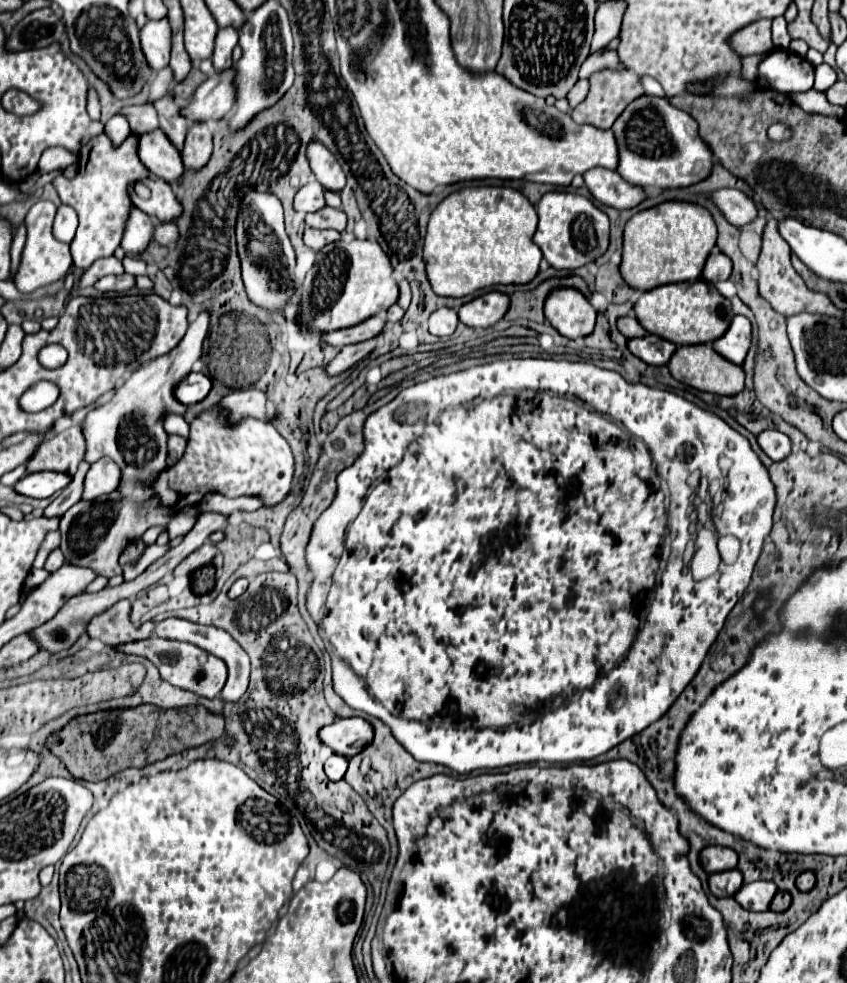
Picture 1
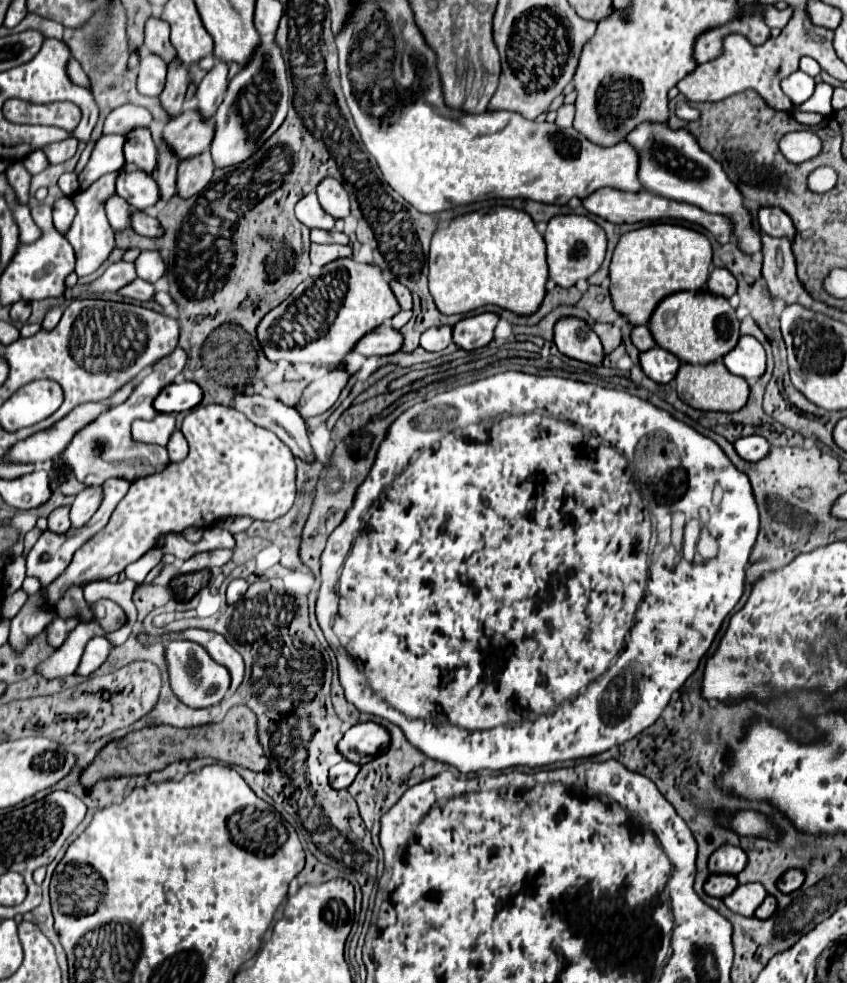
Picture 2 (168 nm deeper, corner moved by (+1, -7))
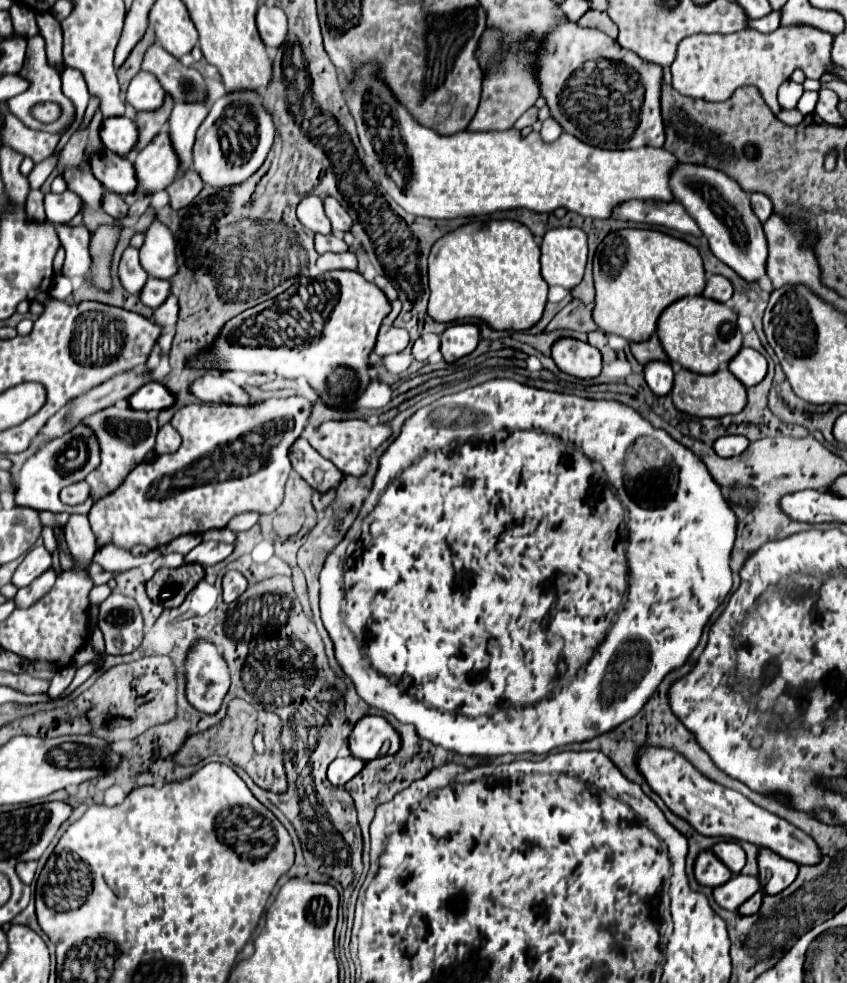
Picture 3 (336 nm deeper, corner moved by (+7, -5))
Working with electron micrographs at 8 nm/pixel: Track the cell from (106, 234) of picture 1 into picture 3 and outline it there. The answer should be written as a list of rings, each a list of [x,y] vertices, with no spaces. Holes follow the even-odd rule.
[[[52,223],[64,250],[66,262],[62,274],[68,278],[82,278],[88,274],[92,258],[90,258],[90,230],[86,226],[70,226],[70,224]]]

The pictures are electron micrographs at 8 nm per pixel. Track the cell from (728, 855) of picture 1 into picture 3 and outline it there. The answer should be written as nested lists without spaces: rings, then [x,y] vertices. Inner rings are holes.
[[[718,842],[712,846],[712,852],[732,870],[732,874],[740,874],[746,862],[746,854],[736,842]]]

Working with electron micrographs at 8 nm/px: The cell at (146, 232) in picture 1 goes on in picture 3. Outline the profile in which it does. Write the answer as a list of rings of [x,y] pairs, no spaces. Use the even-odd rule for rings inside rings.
[[[68,168],[64,170],[64,178],[68,182],[68,188],[76,192],[86,202],[86,206],[100,210],[100,196],[104,196],[104,186],[96,180],[96,176],[92,176],[92,172]]]

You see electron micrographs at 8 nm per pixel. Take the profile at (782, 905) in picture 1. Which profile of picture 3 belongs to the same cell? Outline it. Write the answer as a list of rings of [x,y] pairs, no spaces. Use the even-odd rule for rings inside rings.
[[[756,892],[756,896],[748,898],[740,908],[738,912],[740,914],[756,914],[760,910],[760,904],[762,904],[762,892]]]

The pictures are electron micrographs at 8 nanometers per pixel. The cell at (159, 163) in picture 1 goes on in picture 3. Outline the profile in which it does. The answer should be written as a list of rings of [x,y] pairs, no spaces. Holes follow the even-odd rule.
[[[120,116],[120,118],[108,118],[102,124],[100,138],[104,146],[118,154],[118,156],[128,156],[134,146],[138,144],[138,126],[134,120]]]

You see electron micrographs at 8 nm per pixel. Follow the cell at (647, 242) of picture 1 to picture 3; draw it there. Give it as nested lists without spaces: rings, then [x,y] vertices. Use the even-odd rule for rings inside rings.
[[[624,228],[610,232],[598,246],[594,256],[594,284],[596,306],[592,316],[598,330],[638,342],[648,340],[656,330],[656,320],[668,304],[684,296],[702,294],[706,276],[700,252],[686,240],[660,230]]]

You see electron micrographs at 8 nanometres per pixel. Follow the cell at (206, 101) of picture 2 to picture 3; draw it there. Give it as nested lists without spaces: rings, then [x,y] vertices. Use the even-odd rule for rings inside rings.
[[[176,102],[172,116],[168,120],[168,132],[172,146],[180,158],[180,170],[184,172],[192,162],[192,144],[198,126],[208,116],[208,104],[180,104]]]

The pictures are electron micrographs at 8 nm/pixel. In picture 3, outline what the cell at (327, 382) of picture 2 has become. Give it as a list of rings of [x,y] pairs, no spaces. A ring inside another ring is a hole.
[[[312,392],[290,398],[270,398],[248,408],[208,402],[180,408],[170,422],[182,436],[178,452],[162,454],[154,462],[138,464],[114,492],[92,506],[88,518],[96,536],[96,546],[102,548],[110,542],[118,548],[132,550],[136,544],[142,544],[148,550],[156,550],[182,534],[204,534],[214,528],[226,528],[230,518],[242,512],[274,512],[284,500],[284,488],[292,470],[288,448],[306,426],[316,400],[318,396]]]

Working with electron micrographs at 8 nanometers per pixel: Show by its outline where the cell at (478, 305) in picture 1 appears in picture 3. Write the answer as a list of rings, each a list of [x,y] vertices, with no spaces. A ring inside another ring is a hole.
[[[454,324],[442,334],[442,354],[446,362],[454,362],[476,350],[480,342],[480,328],[476,324]]]

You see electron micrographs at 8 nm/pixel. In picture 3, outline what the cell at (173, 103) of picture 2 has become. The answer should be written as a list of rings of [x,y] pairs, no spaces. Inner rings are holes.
[[[166,94],[162,108],[156,108],[156,112],[138,112],[136,124],[138,124],[138,130],[140,130],[138,132],[140,140],[138,140],[136,148],[134,148],[134,154],[140,148],[144,148],[160,130],[166,128],[166,124],[168,124],[168,112],[172,112],[172,104],[174,104],[174,100],[168,100],[168,94]]]

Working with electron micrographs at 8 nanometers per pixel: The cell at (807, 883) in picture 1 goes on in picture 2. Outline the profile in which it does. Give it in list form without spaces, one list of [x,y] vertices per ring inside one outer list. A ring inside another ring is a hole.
[[[792,868],[792,870],[786,870],[780,878],[778,878],[778,890],[784,892],[784,894],[790,894],[794,890],[798,890],[798,886],[802,886],[804,882],[804,872],[798,870],[798,868]]]

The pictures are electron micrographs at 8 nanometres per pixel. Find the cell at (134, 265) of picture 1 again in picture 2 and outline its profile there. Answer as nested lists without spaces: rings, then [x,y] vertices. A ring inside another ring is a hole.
[[[144,250],[136,260],[136,270],[138,270],[138,278],[146,282],[156,282],[164,276],[166,264],[158,250]]]

